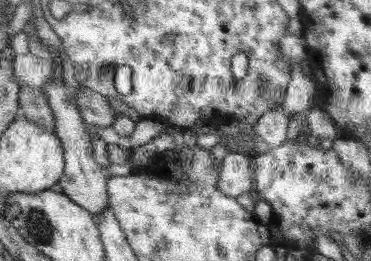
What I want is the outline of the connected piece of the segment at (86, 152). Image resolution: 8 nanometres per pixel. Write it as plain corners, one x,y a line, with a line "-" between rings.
48,79
45,81
43,91
47,97
48,105
52,108
55,134
62,142
64,150
65,166
58,184
64,189
62,192
64,195
87,209
94,217
98,217
109,208
108,177
102,171
102,164
99,164
93,156
91,137
87,132
87,125
78,112
74,88
66,86
66,84
53,84

